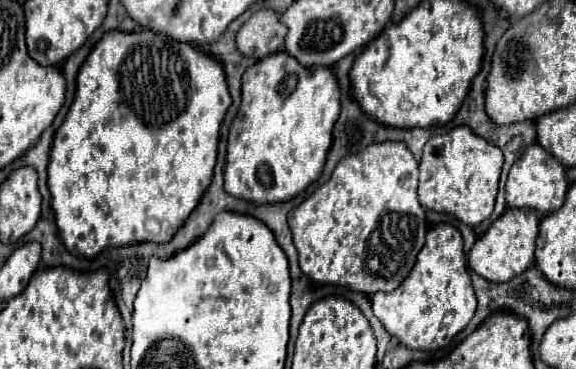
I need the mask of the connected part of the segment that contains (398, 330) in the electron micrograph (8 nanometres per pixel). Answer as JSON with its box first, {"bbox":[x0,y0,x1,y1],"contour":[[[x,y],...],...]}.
{"bbox":[372,223,476,351],"contour":[[[450,223],[432,227],[402,287],[396,287],[392,293],[374,293],[372,309],[384,329],[410,349],[436,351],[450,345],[452,337],[468,325],[476,311],[476,295],[466,271],[462,235],[458,229]]]}

